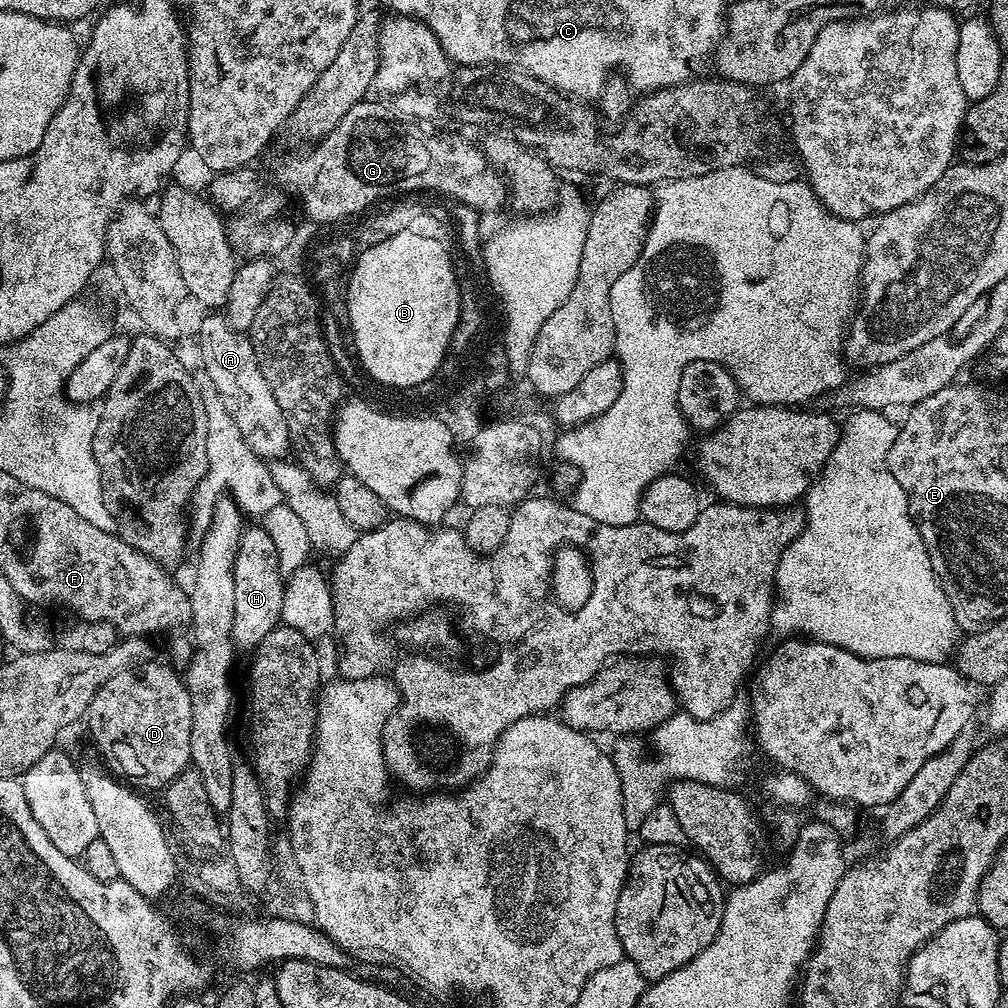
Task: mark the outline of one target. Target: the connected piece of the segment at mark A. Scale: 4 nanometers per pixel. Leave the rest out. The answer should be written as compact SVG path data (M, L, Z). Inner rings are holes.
M220 314L205 315L200 320L198 329L200 329L200 360L204 363L201 364L202 370L210 376L211 382L214 382L214 386L217 387L218 394L231 409L233 417L237 420L242 438L245 439L246 446L261 461L271 462L285 459L292 447L290 434L286 430L286 418L282 418L282 409L278 407L278 402L274 399L274 393L270 390L269 383L262 378L258 358L254 356L251 335L248 332L235 332L228 325L227 319Z

